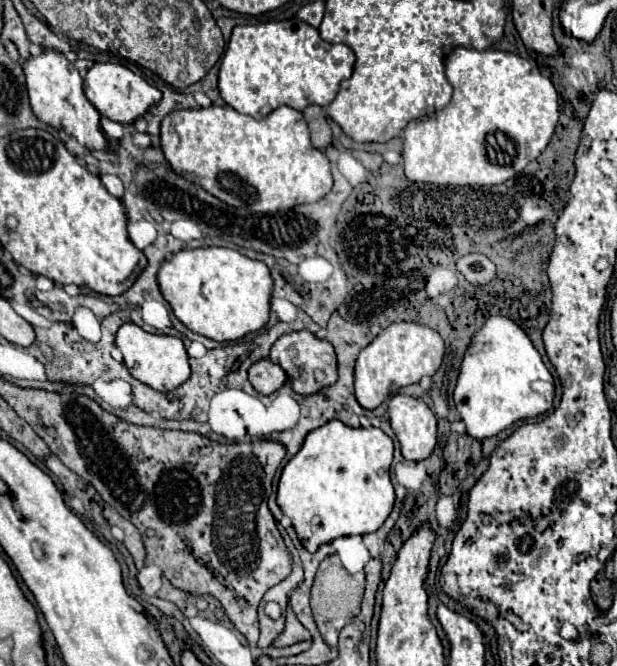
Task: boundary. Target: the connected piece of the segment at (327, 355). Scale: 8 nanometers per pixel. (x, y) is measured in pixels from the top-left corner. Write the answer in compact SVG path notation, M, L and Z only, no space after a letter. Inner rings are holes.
M306 330L288 332L288 334L280 336L270 350L270 360L284 368L284 372L288 374L288 382L292 384L294 392L304 394L304 396L320 392L322 388L326 388L338 380L336 354L334 354L332 344L328 340L316 338L312 332L306 332ZM316 372L322 372L322 376L316 376Z

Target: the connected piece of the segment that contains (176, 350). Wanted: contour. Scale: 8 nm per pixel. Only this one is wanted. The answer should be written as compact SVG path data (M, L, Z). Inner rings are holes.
M124 322L116 332L116 346L120 348L120 352L124 356L124 366L128 368L128 372L136 380L152 386L154 390L170 392L172 388L178 388L180 384L184 384L184 380L188 380L188 376L190 376L188 354L178 336L150 334L150 332L142 330L140 326L136 326L134 322Z

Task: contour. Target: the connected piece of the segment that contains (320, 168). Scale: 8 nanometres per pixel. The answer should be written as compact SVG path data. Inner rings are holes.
M230 106L176 110L162 120L160 142L164 158L176 174L200 184L206 192L234 208L246 208L250 212L276 212L294 208L296 204L318 202L332 188L330 160L324 152L312 146L302 112L290 106L280 106L262 120L240 114Z

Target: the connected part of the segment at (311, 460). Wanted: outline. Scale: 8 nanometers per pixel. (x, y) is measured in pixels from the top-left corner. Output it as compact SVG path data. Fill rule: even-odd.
M340 420L308 432L302 448L282 468L278 482L278 506L292 520L292 526L308 552L318 546L352 534L376 532L394 506L390 482L392 438L380 428L350 428Z

